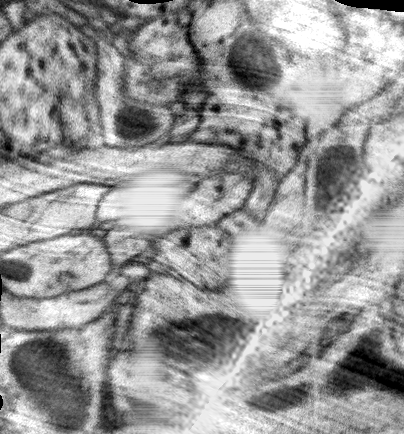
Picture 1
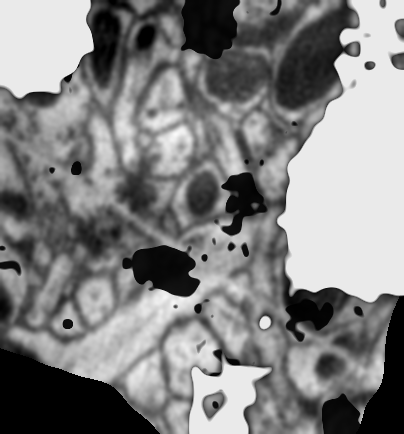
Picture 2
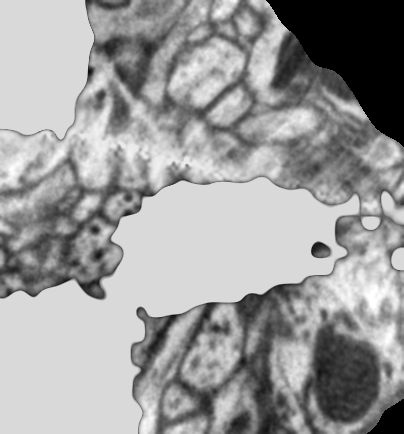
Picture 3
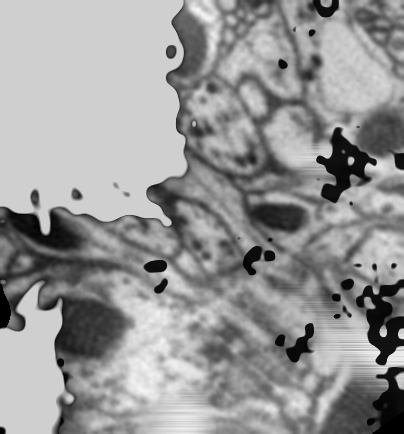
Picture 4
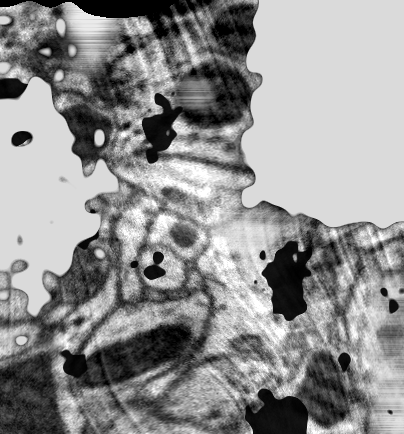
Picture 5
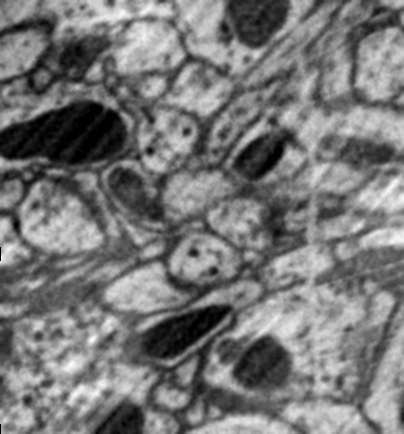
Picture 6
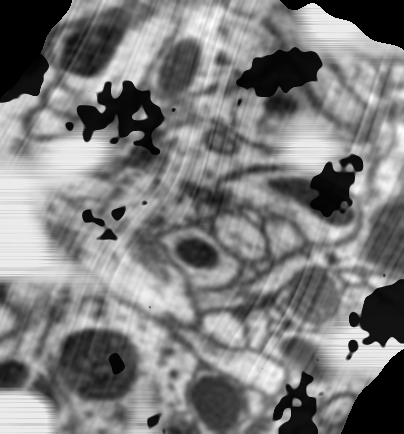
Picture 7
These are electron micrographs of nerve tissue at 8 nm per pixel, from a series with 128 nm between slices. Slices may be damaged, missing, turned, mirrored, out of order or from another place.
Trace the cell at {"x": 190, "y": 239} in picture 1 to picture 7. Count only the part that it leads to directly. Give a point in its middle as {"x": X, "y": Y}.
{"x": 240, "y": 235}

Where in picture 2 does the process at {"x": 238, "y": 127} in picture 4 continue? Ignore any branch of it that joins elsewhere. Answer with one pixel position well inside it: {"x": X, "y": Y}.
{"x": 259, "y": 138}

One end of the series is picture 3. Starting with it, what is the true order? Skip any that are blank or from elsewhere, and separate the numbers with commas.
3, 4, 6, 2, 7, 5, 1

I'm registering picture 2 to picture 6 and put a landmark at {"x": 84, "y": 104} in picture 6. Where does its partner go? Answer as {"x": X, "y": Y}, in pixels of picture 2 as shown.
{"x": 335, "y": 90}

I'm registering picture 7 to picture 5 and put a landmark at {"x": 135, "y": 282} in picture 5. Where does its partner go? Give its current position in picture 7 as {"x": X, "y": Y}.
{"x": 278, "y": 252}

